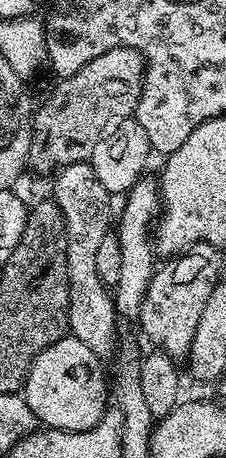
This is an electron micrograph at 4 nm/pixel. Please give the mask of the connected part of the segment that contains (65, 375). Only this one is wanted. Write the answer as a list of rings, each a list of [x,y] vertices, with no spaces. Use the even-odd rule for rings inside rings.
[[[70,334],[41,350],[31,364],[21,393],[36,421],[40,425],[66,432],[84,432],[97,426],[109,406],[109,376],[103,373],[103,364],[104,361],[93,354],[85,342]]]

